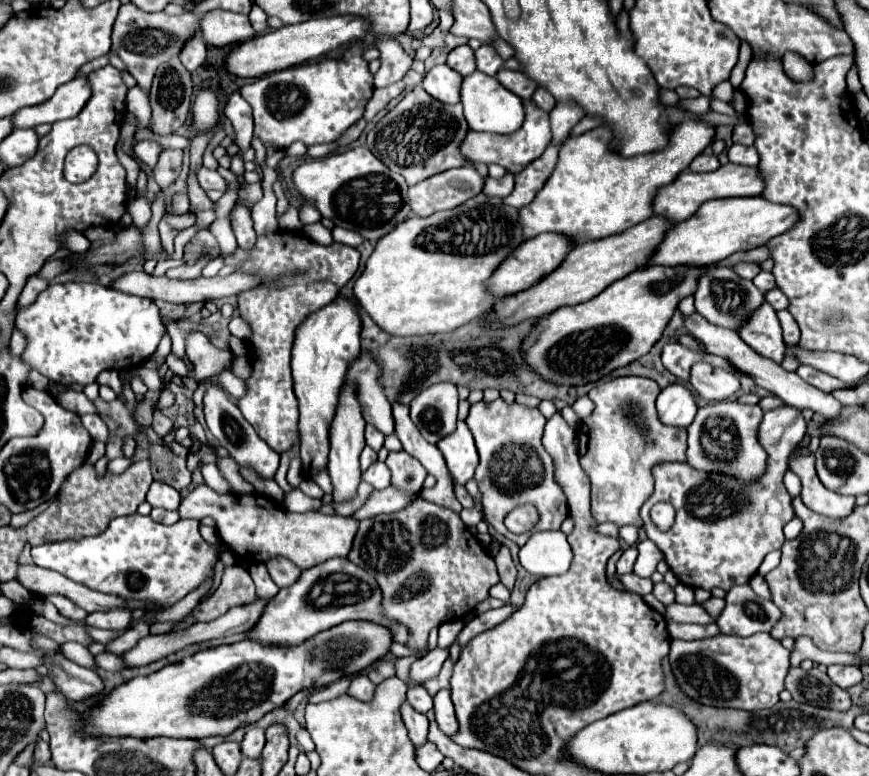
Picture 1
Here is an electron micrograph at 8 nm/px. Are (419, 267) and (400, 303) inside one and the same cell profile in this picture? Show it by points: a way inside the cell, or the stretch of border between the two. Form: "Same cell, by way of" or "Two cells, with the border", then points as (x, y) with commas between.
Same cell, by way of (397, 296)

